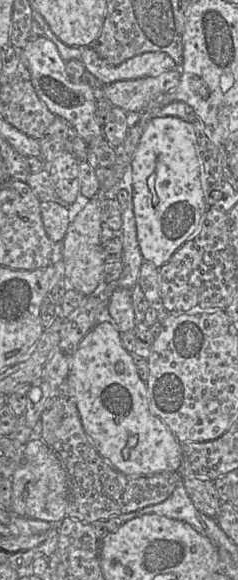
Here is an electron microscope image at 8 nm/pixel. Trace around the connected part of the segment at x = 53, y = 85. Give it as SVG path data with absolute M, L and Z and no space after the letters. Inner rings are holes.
M47 36L30 39L19 52L21 60L28 67L37 95L51 112L68 121L87 144L92 139L103 136L102 126L95 118L96 96L93 89L87 82L74 82L68 76L66 62L54 42Z

